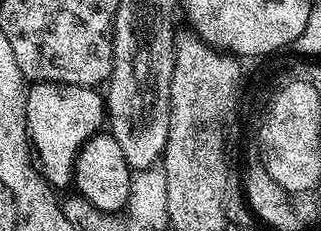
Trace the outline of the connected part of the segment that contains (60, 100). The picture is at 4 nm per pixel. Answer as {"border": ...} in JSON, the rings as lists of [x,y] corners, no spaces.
{"border":[[[34,83],[25,94],[25,128],[29,132],[29,142],[35,153],[36,163],[41,169],[41,175],[54,189],[70,187],[73,184],[73,167],[81,148],[94,136],[102,131],[107,120],[107,100],[100,96],[97,88],[80,88],[74,84],[43,84]]]}

